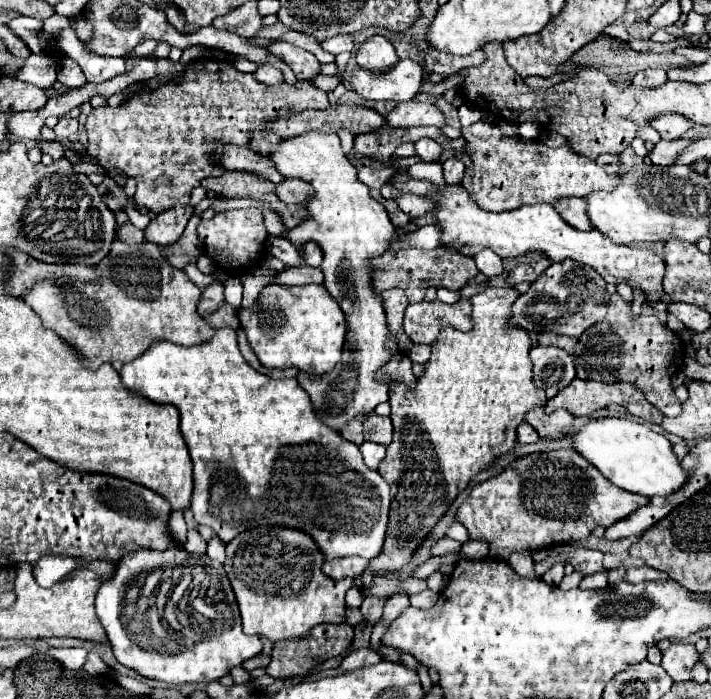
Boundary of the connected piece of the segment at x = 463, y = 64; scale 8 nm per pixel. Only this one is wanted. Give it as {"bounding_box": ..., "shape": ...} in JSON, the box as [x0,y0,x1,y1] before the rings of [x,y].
{"bounding_box":[422,48,486,76],"shape":[[[430,48],[430,50],[428,50],[428,56],[426,56],[422,62],[424,62],[424,66],[426,66],[430,72],[450,76],[450,74],[456,74],[456,72],[460,72],[460,70],[464,70],[464,68],[480,66],[484,60],[486,60],[486,54],[468,54],[468,56],[460,58],[460,56],[446,54],[446,52],[438,52],[438,50]]]}

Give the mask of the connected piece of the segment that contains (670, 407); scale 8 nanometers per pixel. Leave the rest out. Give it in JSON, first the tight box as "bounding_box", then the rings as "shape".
{"bounding_box":[538,294,684,416],"shape":[[[612,294],[612,302],[608,306],[608,316],[604,322],[594,324],[584,332],[584,336],[558,336],[554,332],[538,334],[540,346],[558,346],[566,350],[576,364],[576,376],[580,380],[596,380],[596,382],[628,382],[640,388],[646,400],[656,406],[664,416],[678,416],[682,410],[678,398],[674,396],[672,376],[682,370],[684,362],[684,342],[676,332],[662,326],[656,316],[632,316],[630,304],[620,298],[620,294]]]}

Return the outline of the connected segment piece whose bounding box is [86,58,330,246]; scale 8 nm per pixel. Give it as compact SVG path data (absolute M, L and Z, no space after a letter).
M200 58L186 66L186 72L180 84L174 84L174 86L162 84L156 90L138 92L132 98L128 98L122 106L116 106L116 108L112 106L94 108L86 120L86 132L88 132L86 152L92 158L96 158L102 168L118 168L136 180L136 186L138 186L136 204L158 214L144 230L144 240L158 246L170 246L182 236L194 212L194 208L172 208L172 206L186 204L192 188L198 186L204 178L224 174L224 168L220 168L220 164L216 164L214 159L208 159L212 158L212 152L216 152L220 146L226 146L226 144L248 146L252 138L250 134L270 132L268 124L272 120L292 116L308 108L324 110L328 106L330 106L328 94L316 88L312 82L296 82L292 86L282 82L282 84L266 86L258 82L252 74L238 72L230 62L216 62L216 60Z

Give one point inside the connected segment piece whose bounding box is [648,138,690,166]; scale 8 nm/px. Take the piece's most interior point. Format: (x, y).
(663, 154)

